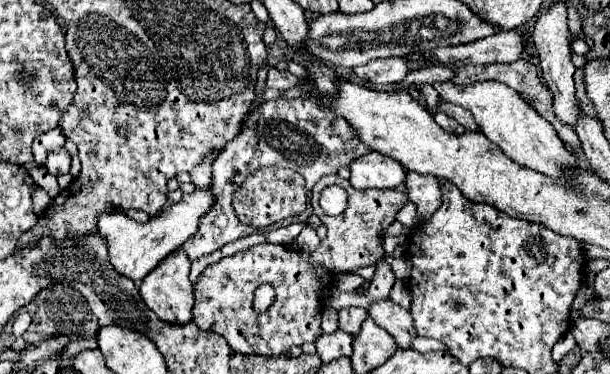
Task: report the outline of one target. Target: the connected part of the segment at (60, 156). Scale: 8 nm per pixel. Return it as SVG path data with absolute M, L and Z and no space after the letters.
M65 148L61 150L55 150L47 156L47 164L45 168L49 170L49 174L53 176L59 176L59 174L67 174L69 172L69 166L71 166L71 156Z

